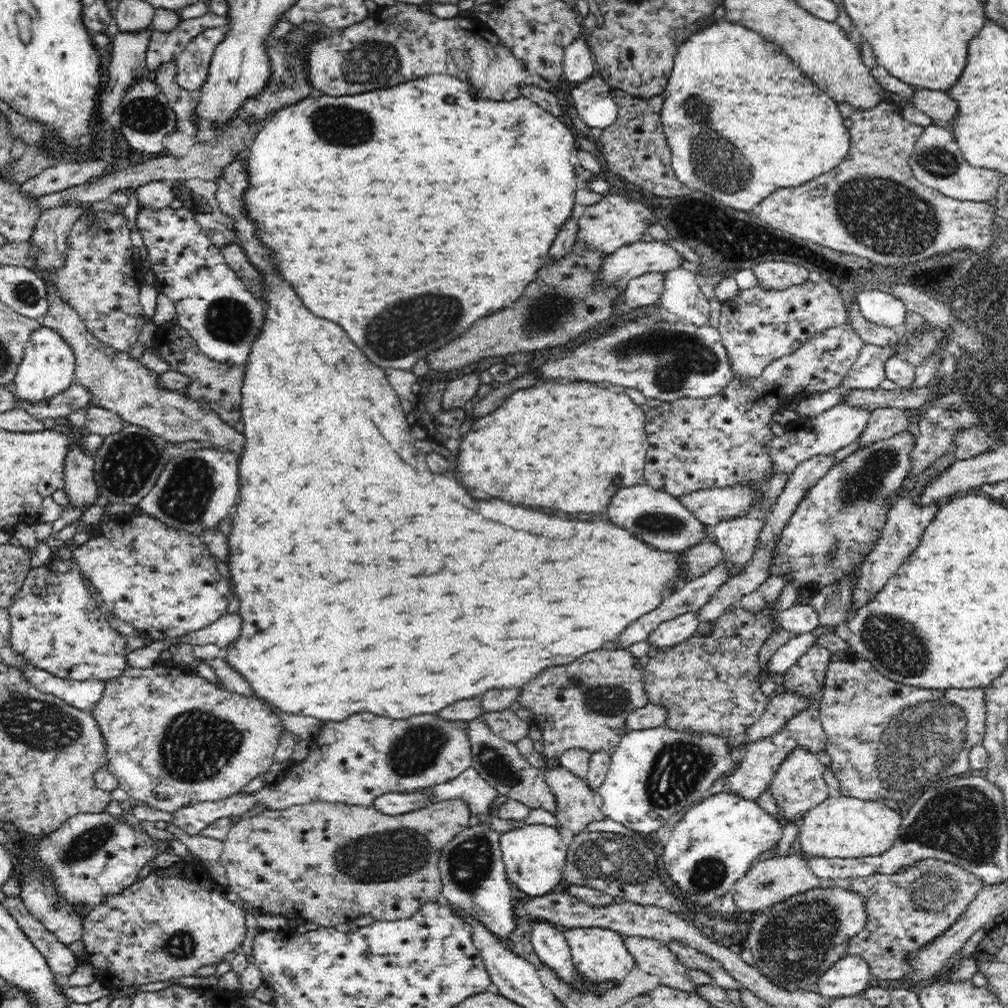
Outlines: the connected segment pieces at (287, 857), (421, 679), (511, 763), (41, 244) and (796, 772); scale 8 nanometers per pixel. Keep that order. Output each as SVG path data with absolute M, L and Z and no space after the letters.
M444 800L418 810L390 816L378 811L372 806L347 805L315 801L308 804L292 806L286 809L266 809L252 817L239 818L233 823L228 836L223 840L223 851L218 862L226 870L228 888L246 903L249 903L257 913L279 914L287 918L298 918L301 921L314 922L321 927L335 927L338 923L355 920L363 915L370 915L374 920L393 921L411 917L420 906L428 902L443 901L441 876L439 875L439 852L443 846L456 834L468 826L470 807L464 800Z
M241 160L242 172L232 184L220 181L216 199L222 211L234 219L234 232L242 241L242 251L262 273L266 321L258 339L254 340L248 363L244 366L241 421L245 426L243 435L246 446L240 457L242 488L240 502L236 506L236 526L228 536L228 550L232 550L232 562L228 568L232 574L232 592L240 602L238 614L242 624L239 637L221 652L221 656L252 687L254 698L260 702L264 698L264 703L273 710L276 708L277 714L286 712L310 716L322 722L346 720L358 712L372 712L378 716L390 716L390 719L408 719L414 714L436 714L444 706L484 694L490 688L522 688L538 677L538 672L552 666L572 664L576 658L588 652L612 645L624 628L658 608L666 598L664 594L668 595L680 587L683 571L681 556L684 552L650 550L647 544L638 542L632 534L610 522L562 520L542 512L530 512L528 508L510 508L508 504L474 504L474 500L466 496L466 488L462 488L452 474L448 474L448 480L444 480L442 474L432 474L424 462L424 456L416 452L407 412L388 382L384 369L372 364L362 350L348 340L346 332L342 332L338 324L324 322L308 312L298 296L286 288L286 284L278 284L278 280L274 280L270 260L266 260L266 256L262 256L262 248L250 240L250 224L242 220L242 182L246 182L246 176L242 176L246 174L244 166L245 160Z
M482 718L469 722L468 739L470 739L472 749L471 766L480 773L488 785L492 786L500 795L504 795L508 799L522 801L531 809L544 808L552 814L555 813L556 799L550 793L550 787L545 781L544 770L530 765L520 755L514 743L496 735L482 721Z
M67 204L48 208L41 212L30 242L41 252L34 259L34 272L41 276L44 271L53 271L62 266L66 258L67 240L75 220L86 212L87 205Z
M794 748L794 751L790 752L790 755L782 762L776 776L769 784L769 788L784 823L798 821L800 824L807 810L824 803L829 798L828 784L822 777L824 768L825 766L818 761L816 754L803 750L803 748Z

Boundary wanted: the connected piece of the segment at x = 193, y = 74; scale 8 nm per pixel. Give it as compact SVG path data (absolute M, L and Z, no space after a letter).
M224 27L206 28L178 54L175 61L176 67L178 67L176 81L180 88L192 94L194 89L200 88L205 83L211 54L214 52L215 46L222 40L222 36L225 36L225 32Z

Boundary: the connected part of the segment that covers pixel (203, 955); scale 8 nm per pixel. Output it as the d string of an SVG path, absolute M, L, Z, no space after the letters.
M181 857L180 861L169 867L152 869L148 876L138 878L137 881L134 881L134 884L128 885L122 892L109 896L101 903L94 905L94 908L91 908L83 918L83 936L81 940L84 942L86 952L91 954L93 962L107 975L108 985L140 986L140 984L148 984L149 982L164 982L164 980L172 980L172 978L194 975L202 966L221 962L225 954L232 952L244 942L247 934L246 917L246 913L239 905L234 905L226 899L225 889L212 881L200 858L195 857L192 861L184 861Z

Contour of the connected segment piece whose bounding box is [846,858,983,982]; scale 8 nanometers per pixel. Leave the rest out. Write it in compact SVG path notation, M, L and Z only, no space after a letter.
M935 858L918 859L907 869L900 869L892 874L874 873L863 877L848 877L847 890L859 892L865 900L865 915L867 920L862 932L847 942L848 954L854 954L867 963L873 981L901 980L912 972L909 957L926 944L933 943L938 937L944 935L966 912L969 904L975 899L978 891L983 887L982 879L966 868L953 862L944 862Z

